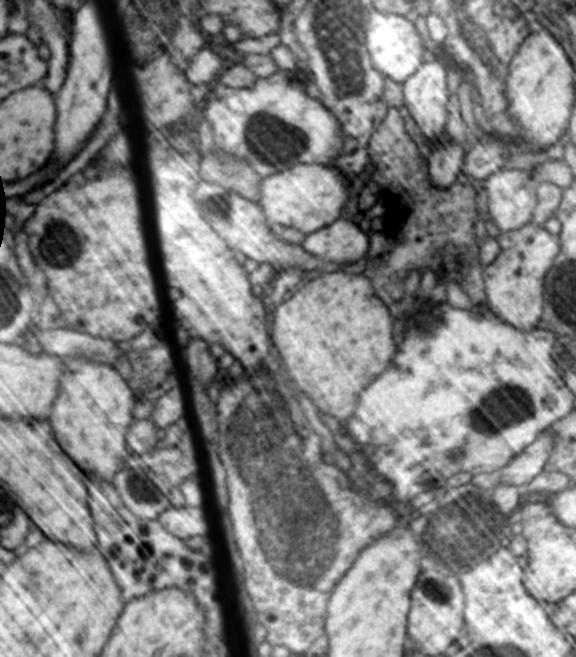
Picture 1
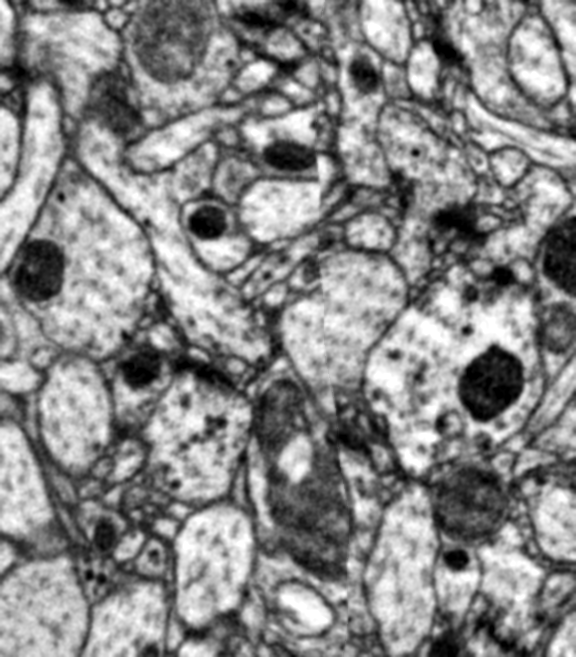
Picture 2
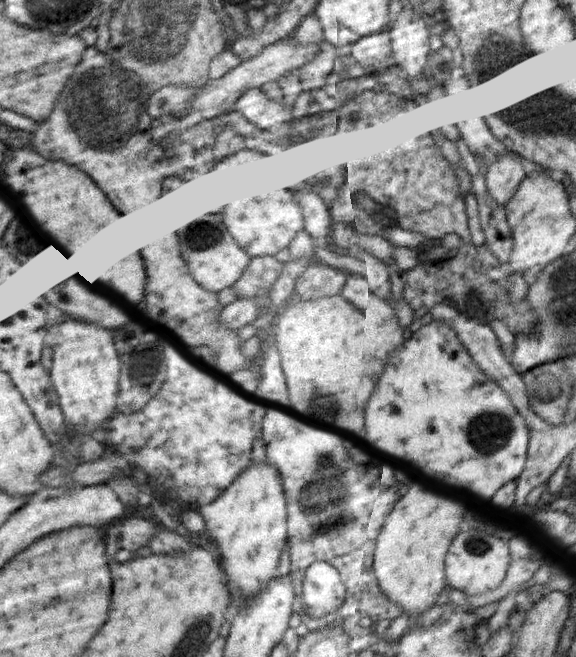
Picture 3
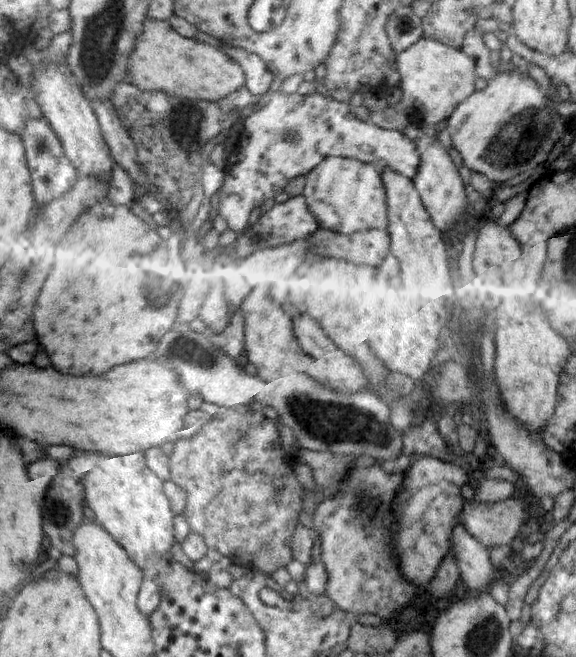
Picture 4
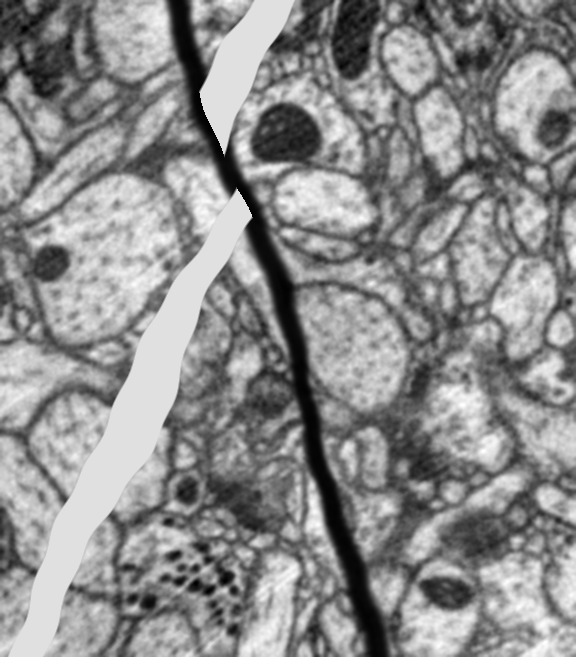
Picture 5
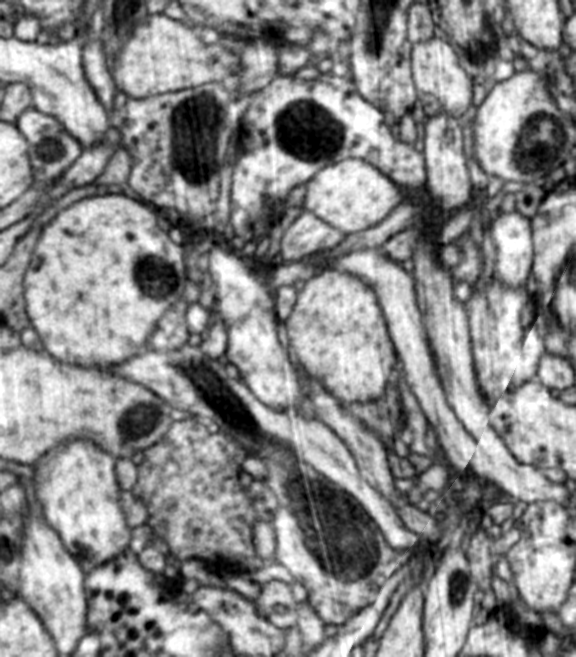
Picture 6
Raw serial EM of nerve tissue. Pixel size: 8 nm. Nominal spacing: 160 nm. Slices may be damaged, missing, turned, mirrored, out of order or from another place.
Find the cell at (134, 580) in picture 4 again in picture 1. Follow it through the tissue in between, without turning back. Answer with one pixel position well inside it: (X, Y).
(25, 457)

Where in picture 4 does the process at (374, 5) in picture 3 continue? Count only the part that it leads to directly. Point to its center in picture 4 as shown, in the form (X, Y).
(439, 77)

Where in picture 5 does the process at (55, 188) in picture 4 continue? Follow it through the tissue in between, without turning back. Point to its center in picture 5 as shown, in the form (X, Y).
(48, 126)

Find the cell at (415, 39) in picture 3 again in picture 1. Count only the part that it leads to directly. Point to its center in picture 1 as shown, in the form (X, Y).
(425, 93)

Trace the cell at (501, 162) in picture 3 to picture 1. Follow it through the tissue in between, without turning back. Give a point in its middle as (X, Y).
(512, 197)

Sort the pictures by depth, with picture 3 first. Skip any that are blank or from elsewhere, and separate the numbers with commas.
3, 2, 1, 5, 6, 4

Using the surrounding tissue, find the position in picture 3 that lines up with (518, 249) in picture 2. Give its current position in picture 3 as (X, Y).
(511, 296)

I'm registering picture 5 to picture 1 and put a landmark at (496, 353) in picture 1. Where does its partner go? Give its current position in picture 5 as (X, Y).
(499, 358)

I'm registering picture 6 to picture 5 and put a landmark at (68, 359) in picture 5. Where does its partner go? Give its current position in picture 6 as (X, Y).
(63, 372)

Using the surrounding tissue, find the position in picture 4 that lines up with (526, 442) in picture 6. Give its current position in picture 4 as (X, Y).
(564, 437)

